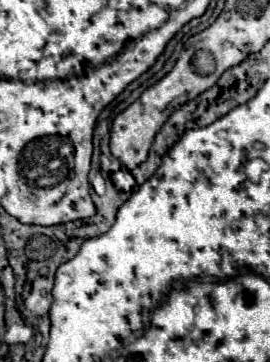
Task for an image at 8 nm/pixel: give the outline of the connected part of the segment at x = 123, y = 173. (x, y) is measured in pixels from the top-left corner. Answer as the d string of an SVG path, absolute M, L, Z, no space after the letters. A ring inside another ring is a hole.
M123 169L112 174L112 182L118 190L126 193L131 192L136 185L136 181L131 172Z

